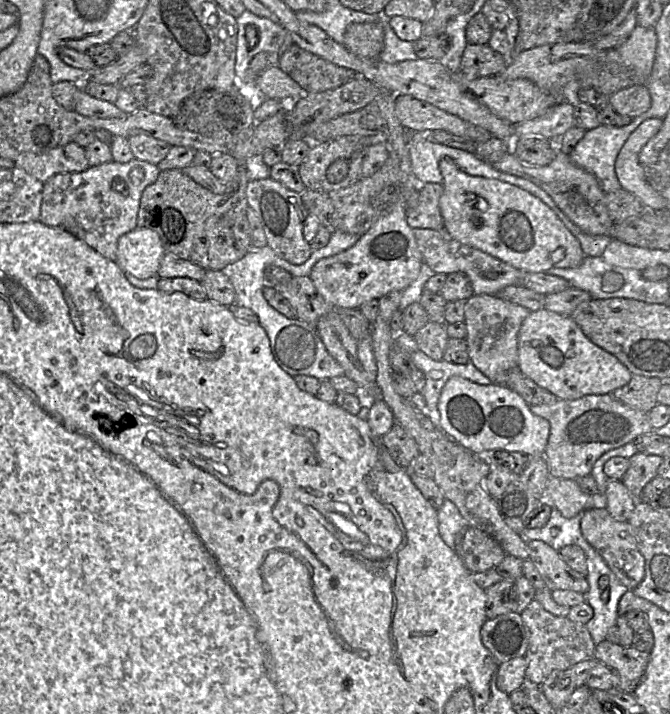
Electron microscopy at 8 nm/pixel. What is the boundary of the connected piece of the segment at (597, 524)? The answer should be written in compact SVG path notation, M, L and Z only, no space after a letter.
M588 508L582 513L580 530L621 584L629 590L640 584L645 575L645 561L638 549L635 531L628 521L615 520L606 508Z

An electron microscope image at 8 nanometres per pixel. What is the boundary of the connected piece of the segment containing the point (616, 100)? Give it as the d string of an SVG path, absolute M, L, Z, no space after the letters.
M632 85L613 93L609 104L620 115L636 118L651 106L651 96L645 85Z

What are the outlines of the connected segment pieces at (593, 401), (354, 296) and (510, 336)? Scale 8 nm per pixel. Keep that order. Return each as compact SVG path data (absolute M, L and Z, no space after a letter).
M593 394L575 400L557 399L552 404L530 406L534 415L550 423L550 434L544 451L549 476L577 479L591 474L595 462L607 451L633 442L653 428L647 413L633 409L612 394Z
M399 201L387 213L379 217L352 247L336 255L320 259L312 267L309 277L318 293L335 308L359 308L363 303L379 299L391 291L403 291L418 277L422 265L423 256L416 242L414 229L406 220L405 202Z
M495 294L473 295L466 300L464 323L470 362L493 384L506 385L507 372L517 366L518 333L523 321L530 314L527 308L505 301Z

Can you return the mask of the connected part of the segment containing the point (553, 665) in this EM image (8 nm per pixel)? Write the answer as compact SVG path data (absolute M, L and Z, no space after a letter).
M532 600L520 613L523 623L530 632L530 641L525 655L527 660L526 685L540 687L545 679L557 670L567 670L573 665L594 659L596 644L585 624L571 621L546 611L537 600Z

